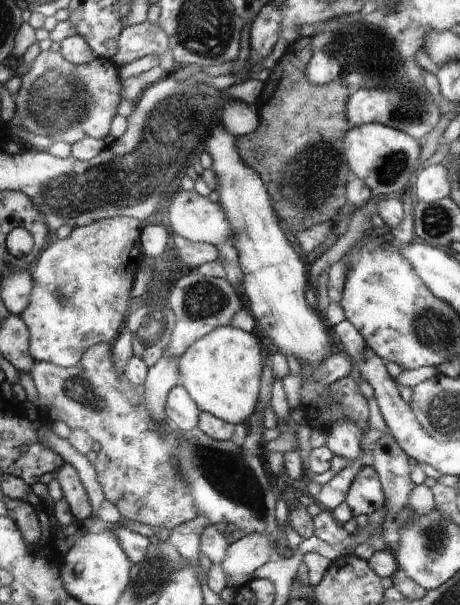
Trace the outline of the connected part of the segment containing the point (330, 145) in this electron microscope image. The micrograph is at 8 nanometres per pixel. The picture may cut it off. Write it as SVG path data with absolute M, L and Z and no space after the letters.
M299 37L289 43L286 52L270 70L264 88L256 100L259 111L256 130L236 137L240 158L260 176L268 190L272 210L285 222L294 239L298 232L310 229L310 226L318 225L318 222L332 222L340 206L346 204L342 182L346 182L346 172L350 172L343 154L343 140L346 134L344 130L349 125L344 124L344 120L347 119L347 102L351 94L348 86L342 82L334 81L324 86L310 84L304 76L304 70L311 54L309 37Z

